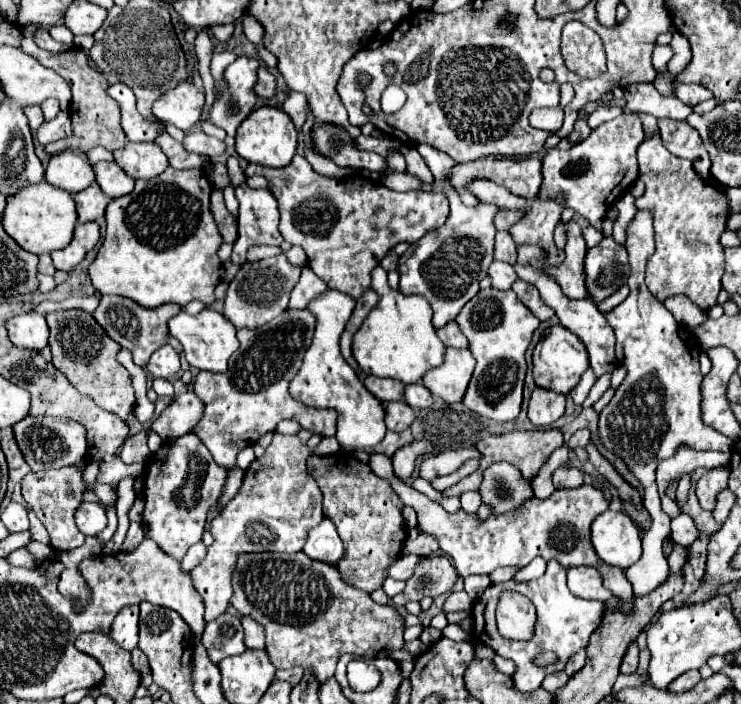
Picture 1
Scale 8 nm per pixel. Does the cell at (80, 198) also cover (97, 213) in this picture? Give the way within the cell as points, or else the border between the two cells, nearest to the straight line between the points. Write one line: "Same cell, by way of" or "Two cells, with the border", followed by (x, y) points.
Same cell, by way of (86, 207)

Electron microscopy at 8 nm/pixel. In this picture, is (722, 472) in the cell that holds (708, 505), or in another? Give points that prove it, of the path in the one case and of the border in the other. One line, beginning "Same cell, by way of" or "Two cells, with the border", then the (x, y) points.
Same cell, by way of (710, 501)

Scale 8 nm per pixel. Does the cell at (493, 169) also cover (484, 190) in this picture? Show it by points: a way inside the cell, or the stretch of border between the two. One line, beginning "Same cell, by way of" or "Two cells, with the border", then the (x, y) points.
Two cells, with the border (464, 190), (469, 181), (476, 178), (485, 178), (497, 185), (503, 186), (513, 195), (522, 197), (528, 202)

